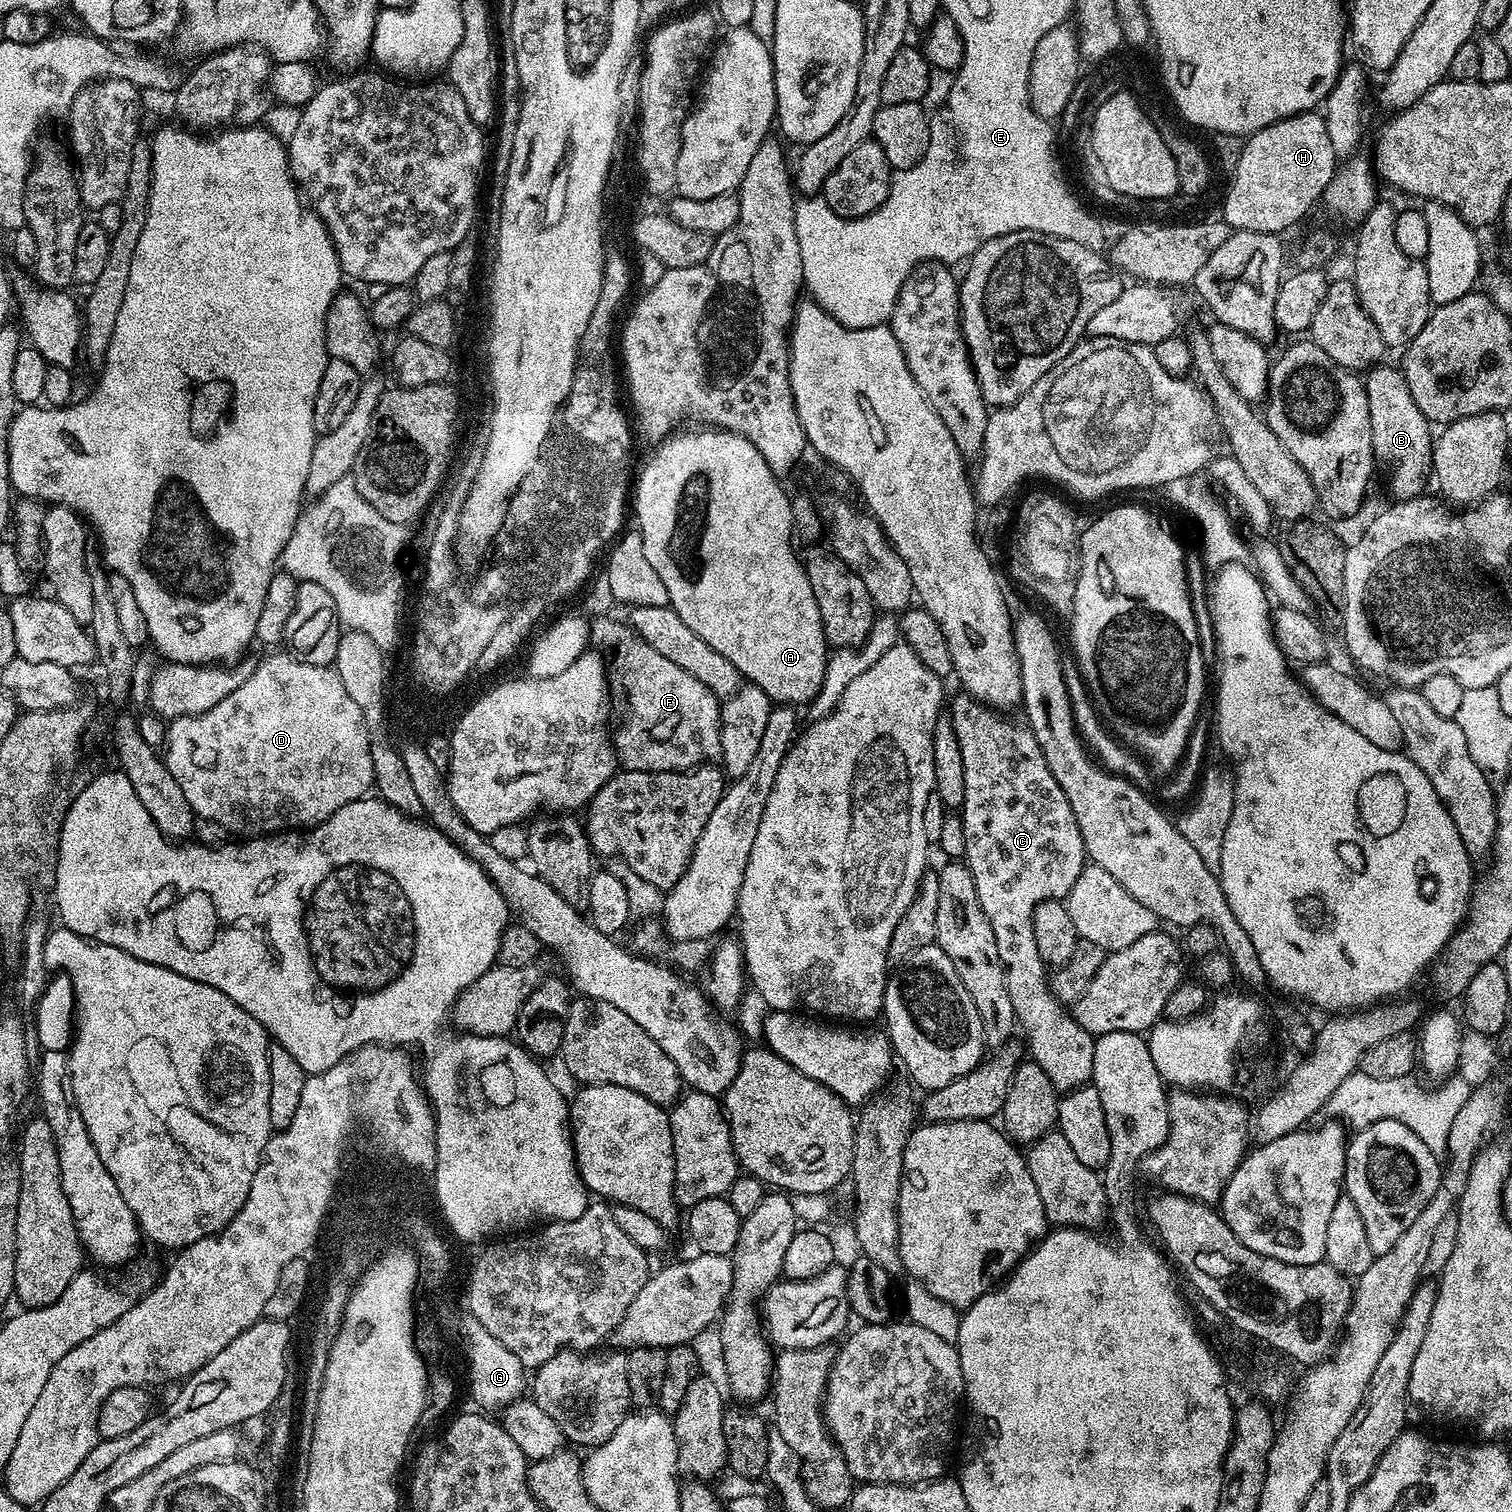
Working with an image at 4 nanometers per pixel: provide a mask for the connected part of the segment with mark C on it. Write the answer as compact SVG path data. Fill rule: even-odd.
M967 694L951 697L950 719L954 734L958 734L958 746L962 749L962 766L966 769L966 790L962 817L965 828L966 867L974 878L978 890L978 902L994 930L994 942L998 942L998 958L1006 974L1006 986L1010 990L1010 1002L1014 1002L1014 1014L1019 1027L1028 1035L1028 1048L1032 1051L1031 1063L1042 1066L1057 1093L1072 1092L1085 1087L1091 1081L1094 1070L1094 1048L1097 1037L1091 1036L1072 1017L1071 1011L1054 995L1050 987L1050 972L1038 954L1038 942L1034 942L1034 910L1047 900L1063 901L1070 894L1078 874L1082 874L1086 855L1082 832L1075 821L1074 812L1066 794L1050 772L1042 750L1027 723L1011 720L1011 715L990 708L981 700Z

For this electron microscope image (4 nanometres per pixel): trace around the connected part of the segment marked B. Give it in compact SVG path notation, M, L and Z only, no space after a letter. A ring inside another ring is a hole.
M1384 367L1367 369L1363 377L1366 402L1370 406L1372 453L1381 465L1384 463L1384 468L1392 479L1391 499L1413 500L1427 489L1424 488L1427 484L1430 484L1434 428L1422 414L1422 410L1418 410L1414 398L1410 398L1403 371L1399 367Z

